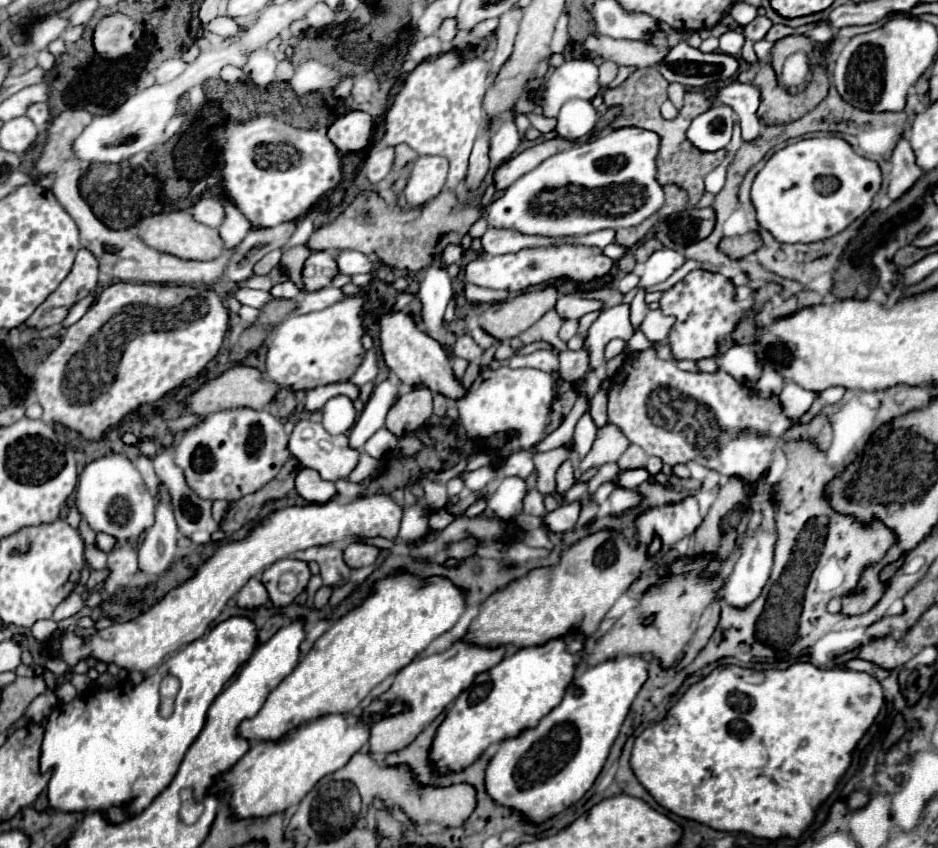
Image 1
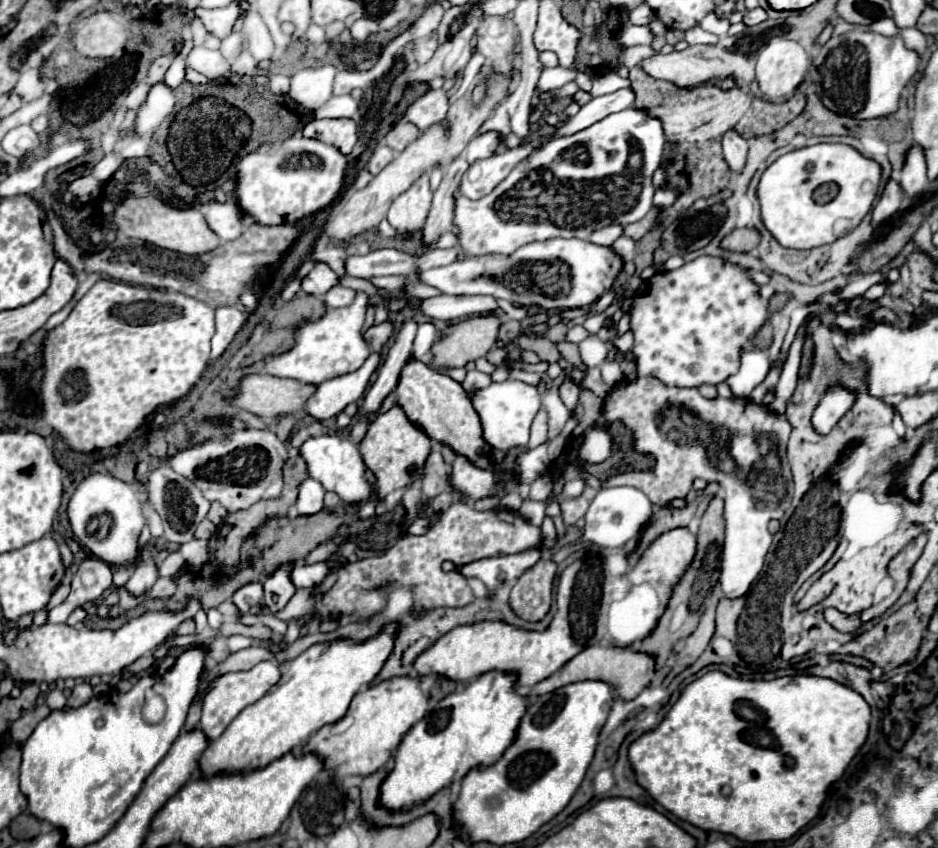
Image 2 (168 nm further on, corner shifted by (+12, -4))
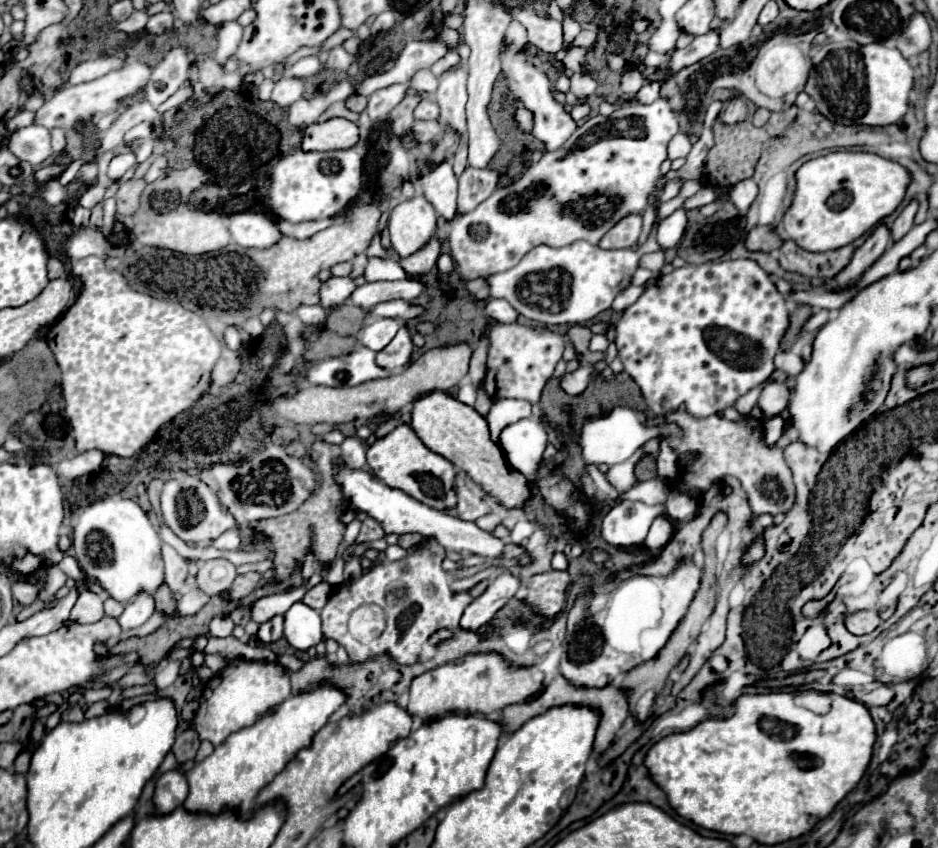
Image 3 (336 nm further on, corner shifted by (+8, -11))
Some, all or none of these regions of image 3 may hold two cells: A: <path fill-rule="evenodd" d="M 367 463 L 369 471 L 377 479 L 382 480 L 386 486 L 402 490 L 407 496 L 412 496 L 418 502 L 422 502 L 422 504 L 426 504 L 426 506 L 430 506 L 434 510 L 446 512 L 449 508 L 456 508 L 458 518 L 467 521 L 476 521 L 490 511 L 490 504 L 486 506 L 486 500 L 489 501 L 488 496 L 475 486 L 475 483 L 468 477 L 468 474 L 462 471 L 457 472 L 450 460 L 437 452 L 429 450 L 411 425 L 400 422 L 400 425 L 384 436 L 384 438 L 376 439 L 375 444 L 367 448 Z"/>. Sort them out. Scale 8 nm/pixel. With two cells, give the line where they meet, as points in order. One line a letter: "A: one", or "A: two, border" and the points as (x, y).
A: two, border (458, 472), (454, 479), (454, 488), (457, 493), (456, 507)

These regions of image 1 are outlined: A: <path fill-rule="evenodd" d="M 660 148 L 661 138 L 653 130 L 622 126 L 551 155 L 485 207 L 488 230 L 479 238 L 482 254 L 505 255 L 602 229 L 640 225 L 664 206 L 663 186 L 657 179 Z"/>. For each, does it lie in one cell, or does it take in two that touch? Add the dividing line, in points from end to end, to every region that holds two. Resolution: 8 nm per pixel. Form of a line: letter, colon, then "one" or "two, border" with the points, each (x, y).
A: two, border (488, 228), (510, 228), (526, 235), (548, 236), (554, 237), (557, 240)

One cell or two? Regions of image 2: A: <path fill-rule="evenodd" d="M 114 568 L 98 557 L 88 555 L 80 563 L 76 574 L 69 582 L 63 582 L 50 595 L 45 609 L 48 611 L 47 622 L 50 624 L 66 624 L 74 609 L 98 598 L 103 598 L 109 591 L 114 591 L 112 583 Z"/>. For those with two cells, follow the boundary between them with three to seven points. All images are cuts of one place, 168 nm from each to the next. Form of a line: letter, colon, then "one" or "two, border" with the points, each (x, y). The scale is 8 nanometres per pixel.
A: two, border (69, 582), (69, 593), (62, 602), (49, 611)

